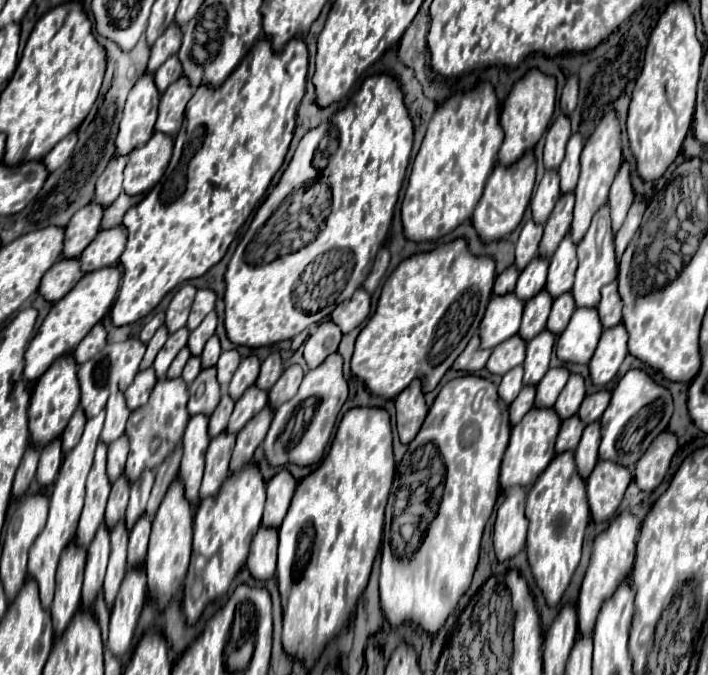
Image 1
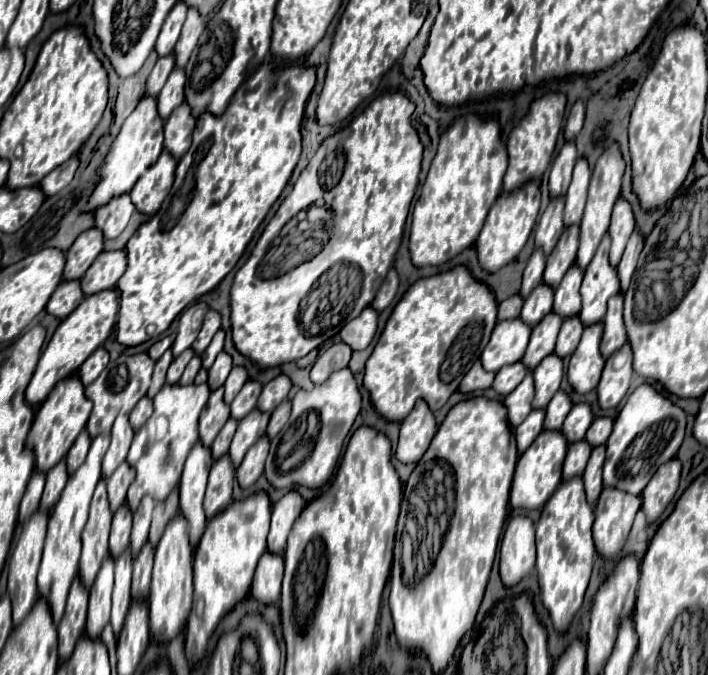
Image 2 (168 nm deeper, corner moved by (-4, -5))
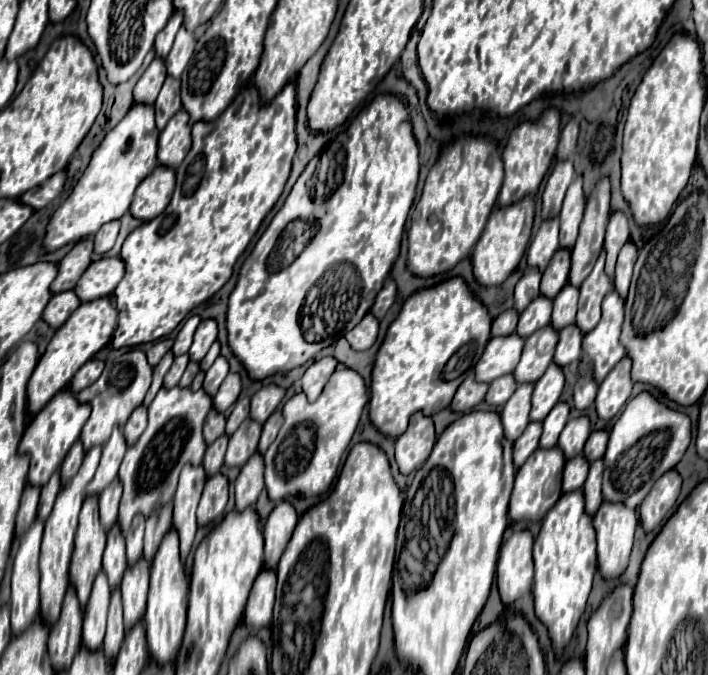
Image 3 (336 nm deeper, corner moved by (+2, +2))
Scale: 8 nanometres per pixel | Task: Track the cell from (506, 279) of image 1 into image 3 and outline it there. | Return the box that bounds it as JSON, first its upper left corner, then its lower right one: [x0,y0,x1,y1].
[492,308,518,336]

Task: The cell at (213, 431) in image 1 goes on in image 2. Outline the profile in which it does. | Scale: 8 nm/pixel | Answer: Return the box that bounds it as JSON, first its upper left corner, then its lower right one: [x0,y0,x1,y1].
[212,419,236,461]

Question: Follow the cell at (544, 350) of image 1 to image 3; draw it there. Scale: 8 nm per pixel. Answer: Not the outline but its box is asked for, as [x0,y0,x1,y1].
[530,364,564,422]

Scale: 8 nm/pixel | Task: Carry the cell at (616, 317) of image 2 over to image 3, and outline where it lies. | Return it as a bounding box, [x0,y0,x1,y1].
[582,288,626,382]

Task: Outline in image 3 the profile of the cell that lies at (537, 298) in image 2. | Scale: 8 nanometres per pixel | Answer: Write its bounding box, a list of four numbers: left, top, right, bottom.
[516,296,552,338]

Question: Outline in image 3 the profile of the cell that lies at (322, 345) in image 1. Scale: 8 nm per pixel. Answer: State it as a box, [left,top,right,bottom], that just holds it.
[302,356,338,400]

